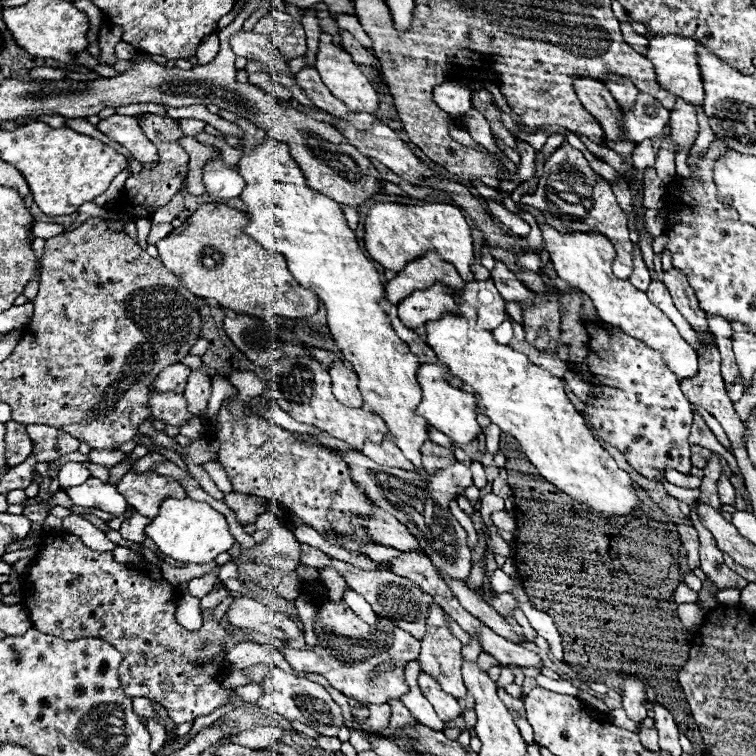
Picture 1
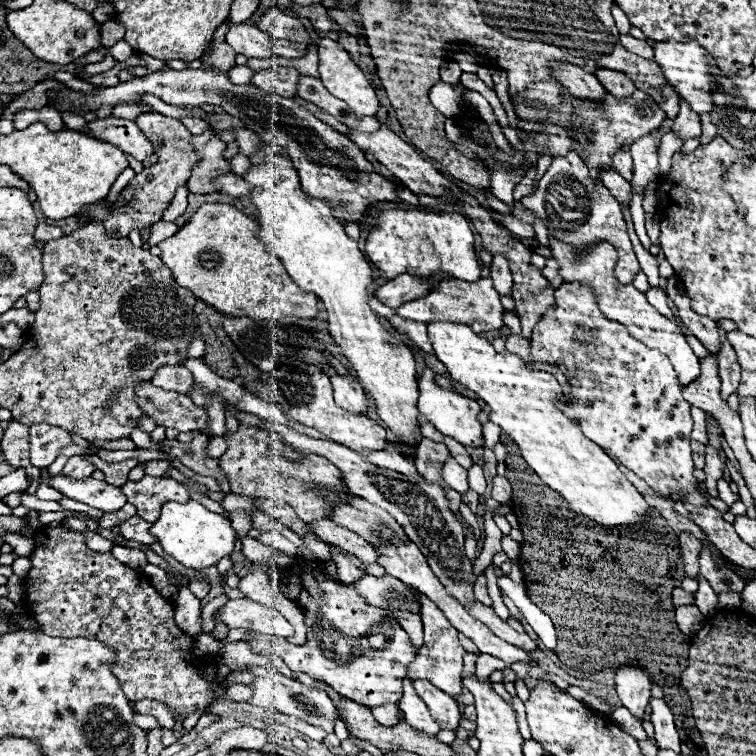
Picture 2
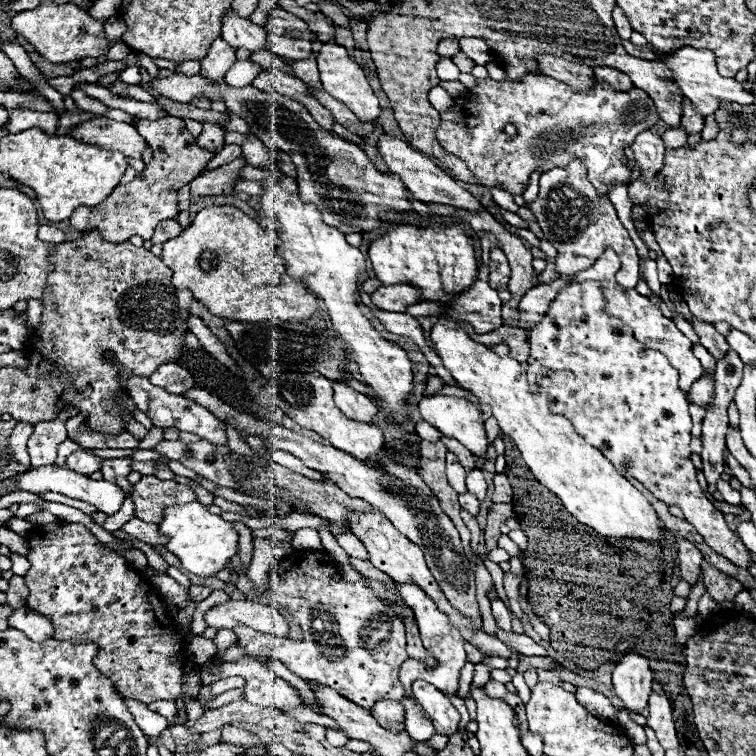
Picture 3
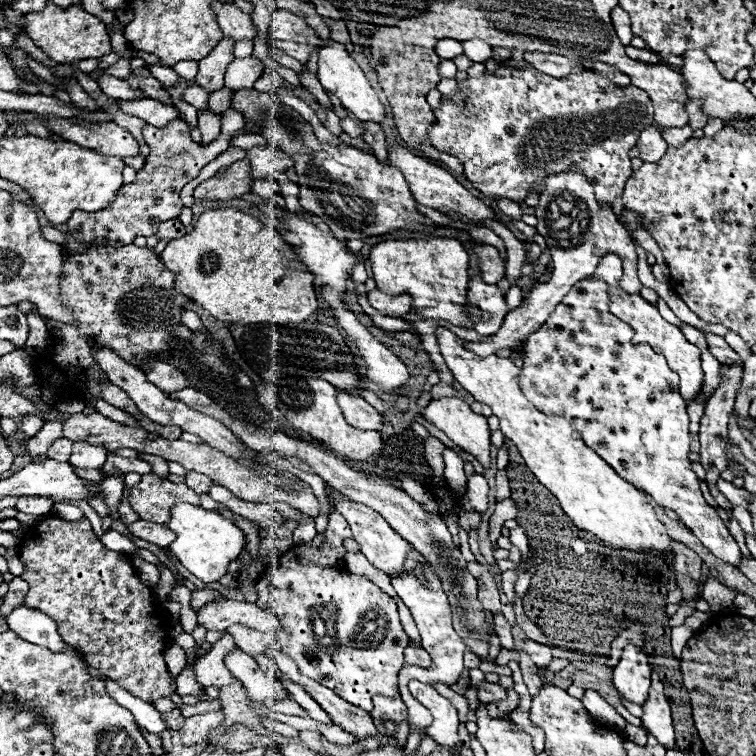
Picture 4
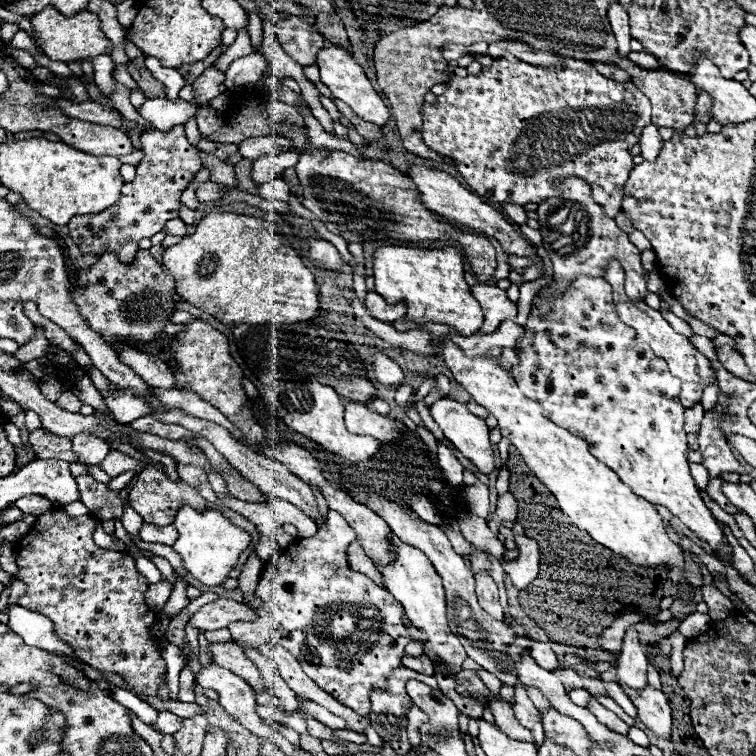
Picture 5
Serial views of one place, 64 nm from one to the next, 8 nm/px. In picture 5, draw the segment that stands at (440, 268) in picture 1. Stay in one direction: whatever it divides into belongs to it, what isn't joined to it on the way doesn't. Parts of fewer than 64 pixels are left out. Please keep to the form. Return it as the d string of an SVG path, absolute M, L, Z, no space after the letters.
M368 292L364 304L366 304L366 308L368 308L372 318L376 318L380 322L386 322L386 324L390 324L390 322L394 322L394 320L398 320L398 318L402 318L406 314L404 304L394 304L392 306L376 292Z

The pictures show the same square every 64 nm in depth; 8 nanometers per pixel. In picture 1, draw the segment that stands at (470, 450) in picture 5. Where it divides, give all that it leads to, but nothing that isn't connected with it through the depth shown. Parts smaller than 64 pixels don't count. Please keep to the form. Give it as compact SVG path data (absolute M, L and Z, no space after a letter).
M422 364L418 368L418 384L422 388L422 402L416 408L418 416L424 416L428 420L430 426L434 426L436 430L444 432L452 442L456 444L470 444L478 438L480 434L480 426L476 422L476 408L478 402L472 394L462 392L458 388L452 388L446 378L444 378L444 370L448 370L444 364Z

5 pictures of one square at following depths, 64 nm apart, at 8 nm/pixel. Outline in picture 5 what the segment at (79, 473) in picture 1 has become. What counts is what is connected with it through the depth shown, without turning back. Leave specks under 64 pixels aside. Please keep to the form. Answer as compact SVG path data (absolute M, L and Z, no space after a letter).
M90 432L76 434L72 438L72 446L74 446L74 452L80 456L80 460L86 464L100 464L110 452L110 446L102 438Z

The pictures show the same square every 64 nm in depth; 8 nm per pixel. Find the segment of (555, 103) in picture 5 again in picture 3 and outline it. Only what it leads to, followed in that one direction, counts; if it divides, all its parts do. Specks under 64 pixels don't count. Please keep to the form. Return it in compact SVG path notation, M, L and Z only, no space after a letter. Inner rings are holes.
M530 72L518 82L510 80L508 76L502 82L496 82L492 78L476 80L474 88L452 100L446 112L440 112L440 118L442 126L436 128L436 140L440 142L440 146L444 146L444 150L448 150L450 154L462 158L466 166L472 168L472 174L480 186L500 186L506 192L510 190L510 194L514 196L526 190L532 172L552 170L552 166L568 166L572 158L580 158L582 166L588 172L588 180L594 184L598 194L608 196L614 186L626 184L630 180L630 170L620 170L624 148L632 146L634 138L640 132L650 130L660 120L654 102L642 90L632 88L628 92L618 92L612 90L612 86L608 86L606 82L594 80L592 90L580 92L538 72ZM506 124L516 126L518 134L514 138L508 138L504 134Z

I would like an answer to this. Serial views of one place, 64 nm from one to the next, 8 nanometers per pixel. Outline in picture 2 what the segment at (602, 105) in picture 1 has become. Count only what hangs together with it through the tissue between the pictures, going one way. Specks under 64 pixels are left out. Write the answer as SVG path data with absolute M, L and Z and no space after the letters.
M550 64L552 76L570 90L572 96L582 100L598 100L604 96L604 86L596 80L592 72L586 72L572 64Z

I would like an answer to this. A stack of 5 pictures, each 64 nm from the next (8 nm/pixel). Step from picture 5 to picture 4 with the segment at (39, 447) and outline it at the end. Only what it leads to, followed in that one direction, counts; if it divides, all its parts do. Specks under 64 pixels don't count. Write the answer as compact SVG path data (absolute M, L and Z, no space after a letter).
M68 438L54 440L48 450L48 458L58 460L58 462L68 462L70 454L72 454L72 440L68 440Z

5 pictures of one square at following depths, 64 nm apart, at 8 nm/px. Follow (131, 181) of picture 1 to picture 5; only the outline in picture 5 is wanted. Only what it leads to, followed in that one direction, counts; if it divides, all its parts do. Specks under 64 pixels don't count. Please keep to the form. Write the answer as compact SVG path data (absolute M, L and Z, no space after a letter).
M176 126L172 132L158 132L158 130L156 132L142 132L140 144L142 144L144 156L142 156L140 164L136 166L136 178L122 186L120 200L114 206L110 206L108 210L104 210L104 212L74 216L68 222L70 236L72 236L72 240L76 242L76 246L80 248L82 254L100 256L100 254L104 254L104 250L112 250L114 254L118 254L120 262L128 264L136 256L136 250L140 248L138 242L142 238L152 238L154 234L158 234L164 228L164 222L168 222L168 220L178 216L180 194L188 186L188 182L196 176L196 172L202 168L202 161L198 157L200 150L194 148L192 144L188 144L184 126Z

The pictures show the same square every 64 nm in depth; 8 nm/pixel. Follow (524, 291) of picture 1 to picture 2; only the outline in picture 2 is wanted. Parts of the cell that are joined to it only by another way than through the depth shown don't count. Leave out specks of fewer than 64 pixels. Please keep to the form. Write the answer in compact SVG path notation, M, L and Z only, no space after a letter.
M496 252L492 254L492 266L490 266L490 276L494 280L494 288L500 294L512 294L512 274L508 268L508 260L504 254Z

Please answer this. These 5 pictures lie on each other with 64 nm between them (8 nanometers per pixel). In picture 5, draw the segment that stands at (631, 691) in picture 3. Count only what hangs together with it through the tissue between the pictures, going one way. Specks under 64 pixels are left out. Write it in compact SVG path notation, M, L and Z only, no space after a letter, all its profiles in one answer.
M634 626L626 628L624 646L616 664L618 664L618 682L634 690L642 690L646 686L648 658L646 658L646 648L640 644Z

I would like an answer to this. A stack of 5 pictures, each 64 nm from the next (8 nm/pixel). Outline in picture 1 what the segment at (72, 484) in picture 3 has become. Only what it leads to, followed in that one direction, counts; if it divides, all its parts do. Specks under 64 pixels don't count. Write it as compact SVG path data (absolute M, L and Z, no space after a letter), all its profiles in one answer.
M88 478L80 486L68 488L66 493L76 506L84 508L96 508L108 514L122 514L126 510L126 500L122 494L118 494L116 486L106 484L98 478Z

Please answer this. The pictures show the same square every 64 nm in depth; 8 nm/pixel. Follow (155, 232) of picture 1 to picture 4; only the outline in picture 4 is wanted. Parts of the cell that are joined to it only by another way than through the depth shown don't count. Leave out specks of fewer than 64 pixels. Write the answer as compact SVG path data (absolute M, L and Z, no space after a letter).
M168 220L168 222L162 222L160 224L160 228L158 228L158 238L162 240L162 238L170 238L170 240L174 240L174 238L180 238L180 236L184 236L186 234L186 228L184 228L184 224L180 222L180 220Z

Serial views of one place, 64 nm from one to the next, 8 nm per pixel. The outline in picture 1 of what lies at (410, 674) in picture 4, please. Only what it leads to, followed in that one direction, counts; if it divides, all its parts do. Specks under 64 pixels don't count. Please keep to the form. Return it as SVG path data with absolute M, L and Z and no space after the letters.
M432 602L432 606L428 606L428 618L426 618L426 636L422 640L422 650L418 656L420 662L420 670L426 674L432 674L432 678L436 678L436 682L440 682L442 690L452 694L454 698L464 698L466 696L466 686L462 682L462 656L460 656L462 644L458 642L458 638L452 636L450 632L450 624L444 618L444 612L440 606L436 606Z

